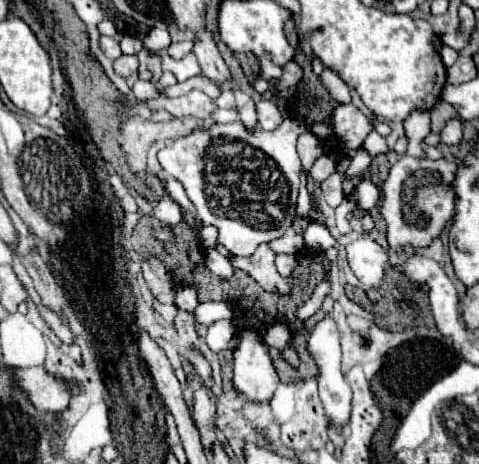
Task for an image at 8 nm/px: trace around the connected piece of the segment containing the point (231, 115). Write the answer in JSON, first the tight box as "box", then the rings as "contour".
{"box":[199,109,241,127],"contour":[[[217,109],[211,117],[207,117],[205,121],[201,121],[199,127],[209,127],[213,121],[215,123],[229,123],[229,121],[237,121],[239,119],[241,109]]]}

